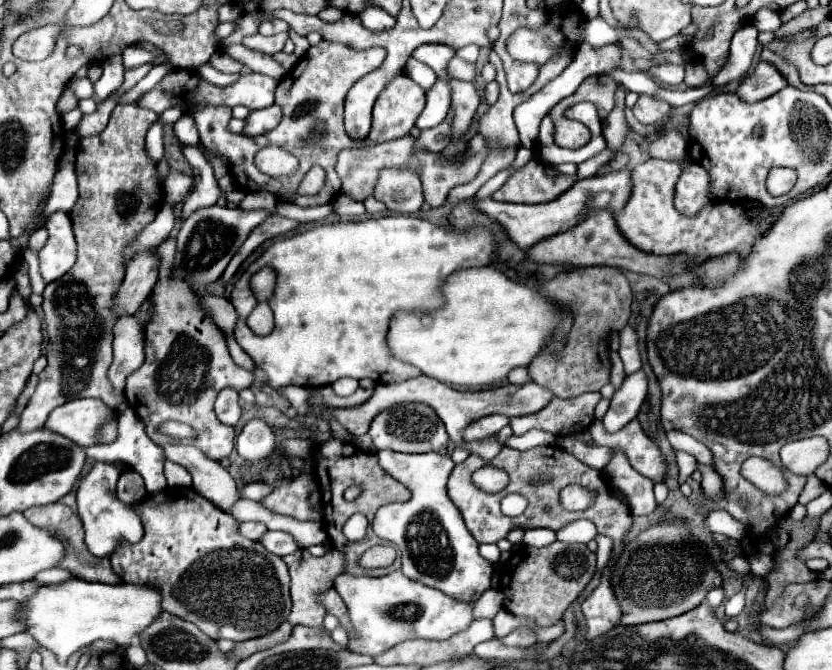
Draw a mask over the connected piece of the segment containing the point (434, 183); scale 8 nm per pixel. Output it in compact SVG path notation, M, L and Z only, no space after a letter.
M411 135L399 137L399 139L391 139L385 143L377 143L373 147L363 147L363 149L343 149L339 153L337 159L337 175L341 177L343 183L343 193L355 201L363 201L367 197L373 197L373 189L379 181L379 171L383 169L399 169L399 171L415 171L423 183L423 195L425 201L431 207L441 207L445 203L445 197L449 193L449 189L453 189L455 185L461 183L469 183L477 177L483 161L487 159L487 155L491 153L491 149L485 145L485 137L483 135L475 135L469 141L467 151L455 155L455 157L447 157L443 153L431 153L427 149L421 151L413 151L415 139Z

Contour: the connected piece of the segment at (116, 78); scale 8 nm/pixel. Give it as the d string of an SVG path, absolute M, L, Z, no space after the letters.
M121 54L113 55L111 59L107 59L107 61L103 63L103 75L101 75L101 79L93 85L97 101L107 99L111 93L115 93L115 91L123 85L123 73L125 73L125 71Z

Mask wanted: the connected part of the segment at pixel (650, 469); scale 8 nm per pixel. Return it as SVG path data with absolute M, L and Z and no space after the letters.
M595 419L589 428L593 443L611 449L621 449L631 467L653 483L663 483L667 477L667 461L661 449L645 435L639 421L633 419L617 433L607 433L601 420Z

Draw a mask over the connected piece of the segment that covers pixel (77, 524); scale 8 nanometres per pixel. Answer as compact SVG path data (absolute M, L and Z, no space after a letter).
M49 503L49 505L41 505L41 507L31 507L27 513L23 513L35 527L47 529L53 537L57 535L59 541L63 541L65 545L65 557L61 559L61 563L57 565L59 569L69 571L71 575L75 575L77 579L85 579L85 581L99 581L99 583L109 583L109 585L117 585L123 583L121 577L117 577L111 569L109 559L97 558L89 553L84 543L84 529L80 518L71 511L71 507L61 505L61 503Z

